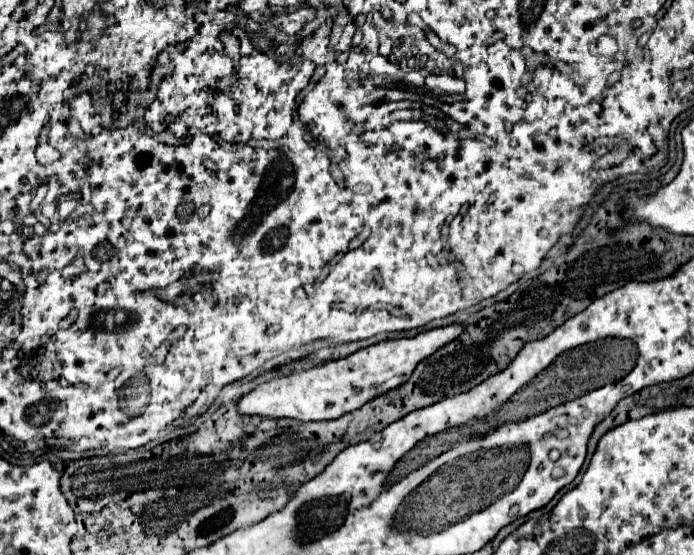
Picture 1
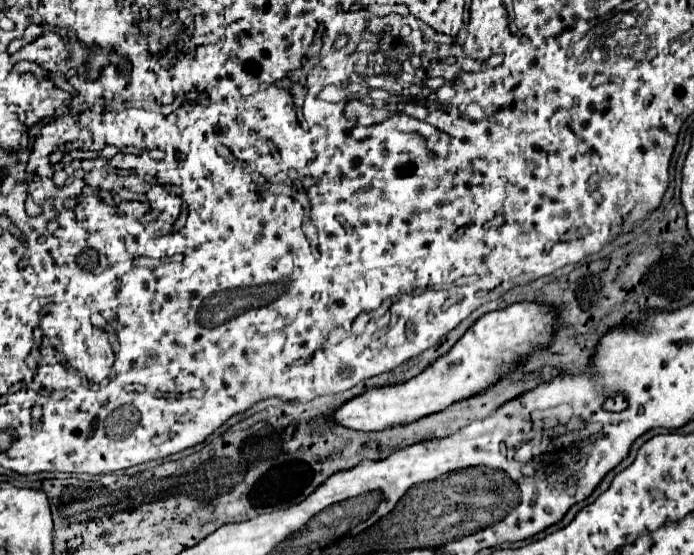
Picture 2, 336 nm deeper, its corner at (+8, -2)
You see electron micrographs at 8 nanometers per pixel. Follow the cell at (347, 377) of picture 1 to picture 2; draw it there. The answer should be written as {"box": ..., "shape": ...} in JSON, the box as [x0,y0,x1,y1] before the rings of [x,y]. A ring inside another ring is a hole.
{"box":[332,302,556,432],"shape":[[[518,302],[508,308],[488,312],[478,318],[444,356],[436,358],[428,370],[422,370],[420,376],[410,378],[410,382],[402,382],[400,386],[380,386],[358,394],[336,408],[332,412],[332,420],[346,428],[372,432],[440,412],[452,402],[468,398],[488,388],[492,382],[498,382],[524,358],[524,354],[532,352],[536,346],[548,344],[554,320],[556,314],[552,308],[532,302]]]}

